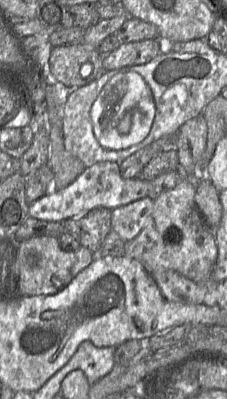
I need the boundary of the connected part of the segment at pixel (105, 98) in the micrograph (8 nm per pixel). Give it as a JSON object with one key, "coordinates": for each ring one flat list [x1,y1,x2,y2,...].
{"coordinates":[[118,71,94,101,90,117,94,135,101,146,116,151,141,143,151,131,155,113,154,97,144,78,136,72]]}

